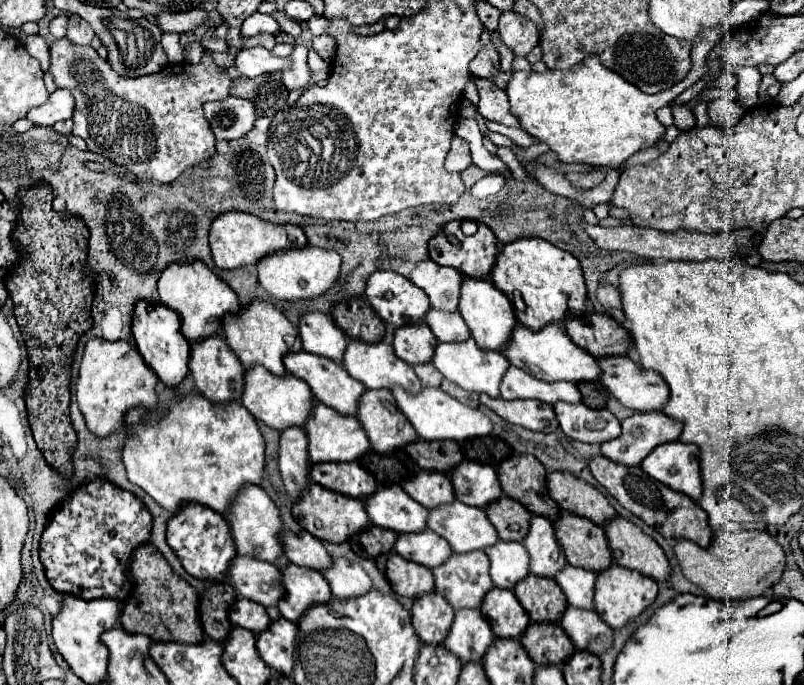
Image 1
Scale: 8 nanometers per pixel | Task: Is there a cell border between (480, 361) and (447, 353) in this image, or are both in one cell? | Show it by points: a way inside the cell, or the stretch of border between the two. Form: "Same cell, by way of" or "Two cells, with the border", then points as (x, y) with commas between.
Same cell, by way of (464, 357)

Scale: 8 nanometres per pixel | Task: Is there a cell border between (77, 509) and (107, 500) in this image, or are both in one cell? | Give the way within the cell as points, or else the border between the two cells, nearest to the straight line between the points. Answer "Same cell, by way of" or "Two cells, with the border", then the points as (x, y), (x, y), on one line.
Same cell, by way of (75, 500)

